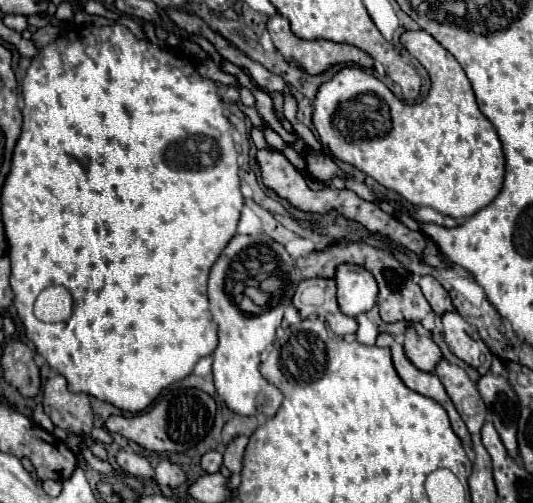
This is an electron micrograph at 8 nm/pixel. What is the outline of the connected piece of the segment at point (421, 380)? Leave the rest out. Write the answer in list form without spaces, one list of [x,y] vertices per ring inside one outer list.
[[[379,334],[377,336],[377,346],[387,346],[391,350],[391,354],[395,356],[397,374],[401,376],[401,380],[405,382],[405,386],[409,386],[411,390],[415,390],[415,392],[419,392],[419,394],[423,394],[423,396],[433,398],[435,402],[439,402],[447,410],[455,434],[463,440],[465,446],[471,446],[471,436],[467,432],[467,426],[463,424],[461,416],[457,414],[457,410],[455,410],[451,398],[447,396],[443,384],[439,382],[439,378],[435,374],[427,374],[427,372],[421,372],[419,368],[415,368],[413,362],[409,362],[409,358],[405,356],[403,346],[397,344],[391,334]]]

